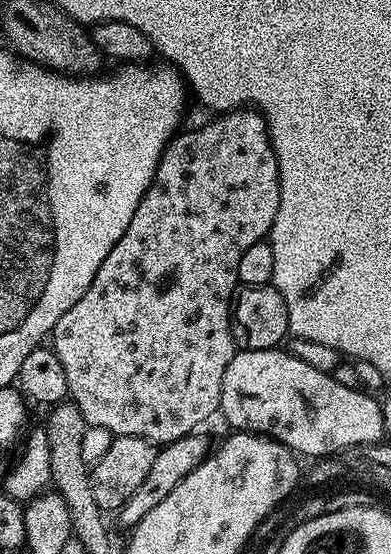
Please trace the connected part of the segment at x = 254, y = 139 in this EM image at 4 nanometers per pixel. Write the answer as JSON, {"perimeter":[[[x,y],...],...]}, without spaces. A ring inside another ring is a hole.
{"perimeter":[[[228,110],[212,118],[215,119],[205,123],[200,130],[180,133],[171,139],[161,156],[151,187],[145,192],[141,204],[137,204],[137,212],[133,212],[129,228],[125,228],[125,236],[117,240],[113,252],[105,256],[105,264],[97,268],[97,276],[93,276],[93,284],[89,284],[85,296],[81,296],[81,300],[77,300],[77,304],[57,320],[53,331],[53,349],[65,368],[70,401],[80,410],[88,427],[108,430],[111,436],[133,436],[144,438],[146,442],[166,444],[196,433],[206,418],[216,417],[221,400],[221,380],[225,376],[225,368],[229,368],[229,360],[237,353],[231,335],[231,303],[240,285],[237,264],[241,264],[241,256],[246,250],[270,235],[271,225],[279,211],[279,161],[267,135],[267,121],[258,110]]]}

